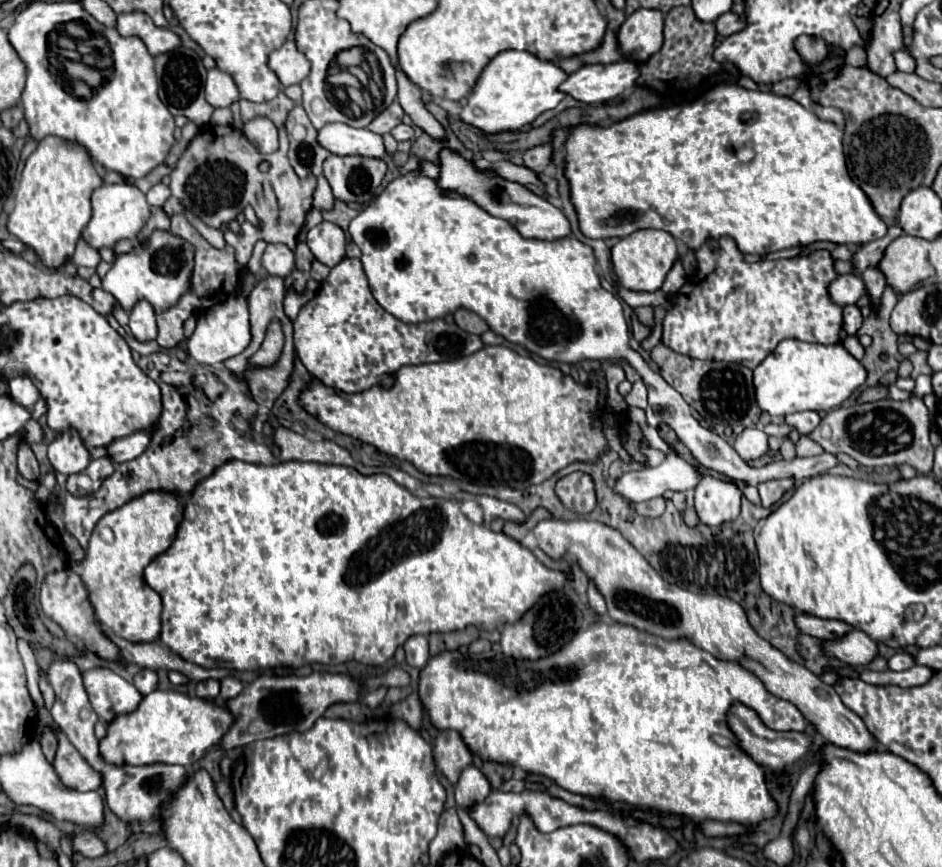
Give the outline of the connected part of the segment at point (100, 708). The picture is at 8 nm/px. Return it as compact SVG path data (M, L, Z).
M92 668L82 672L82 682L94 712L109 723L118 714L130 714L144 698L130 682L110 668Z

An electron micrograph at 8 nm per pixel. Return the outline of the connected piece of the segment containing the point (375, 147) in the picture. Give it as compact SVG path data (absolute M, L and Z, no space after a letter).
M326 124L318 130L318 142L338 156L366 156L384 160L388 156L384 140L368 128L352 128L346 124Z

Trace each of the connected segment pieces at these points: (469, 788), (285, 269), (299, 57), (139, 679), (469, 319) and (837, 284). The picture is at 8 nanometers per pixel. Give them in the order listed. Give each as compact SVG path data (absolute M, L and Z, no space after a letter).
M474 764L466 766L458 778L458 782L454 784L456 788L456 802L462 808L470 808L476 802L482 802L488 792L490 792L490 782L488 778L482 774L480 768L476 768Z
M268 244L262 254L262 266L272 276L288 276L294 270L294 252L284 244Z
M292 38L268 54L268 66L276 72L282 86L300 84L310 74L310 62L302 52L298 52Z
M144 668L142 672L138 672L138 674L134 676L134 686L136 686L142 694L154 692L154 690L156 690L156 682L158 682L156 672L154 672L154 670L148 670L148 668Z
M458 310L454 314L454 318L456 318L458 328L462 328L462 330L466 330L470 334L478 334L480 336L480 334L484 334L488 330L488 324L472 310Z
M844 274L844 276L838 276L830 282L828 294L830 294L830 300L838 306L856 304L858 298L864 294L864 282L860 276Z

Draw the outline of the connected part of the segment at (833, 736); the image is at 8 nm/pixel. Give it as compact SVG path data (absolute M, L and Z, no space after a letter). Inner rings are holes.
M548 518L534 526L532 534L538 546L554 560L574 556L582 572L596 584L608 606L608 616L616 622L630 624L638 630L674 640L688 638L698 648L704 648L720 660L738 660L744 668L754 672L764 686L778 698L792 702L814 730L838 748L846 748L858 754L876 750L874 736L866 730L866 724L858 714L844 706L838 692L824 684L802 664L788 660L780 650L762 640L746 620L740 604L724 596L696 594L676 584L668 584L662 576L646 562L646 558L612 526L594 520L562 520Z

